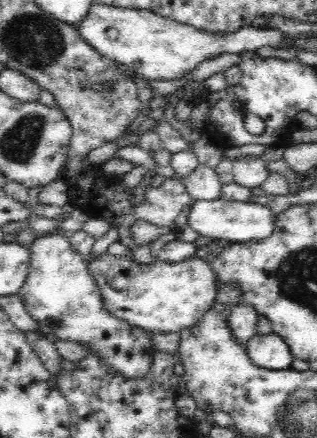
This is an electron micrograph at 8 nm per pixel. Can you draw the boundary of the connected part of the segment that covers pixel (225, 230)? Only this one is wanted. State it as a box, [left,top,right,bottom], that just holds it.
[188,200,275,243]

